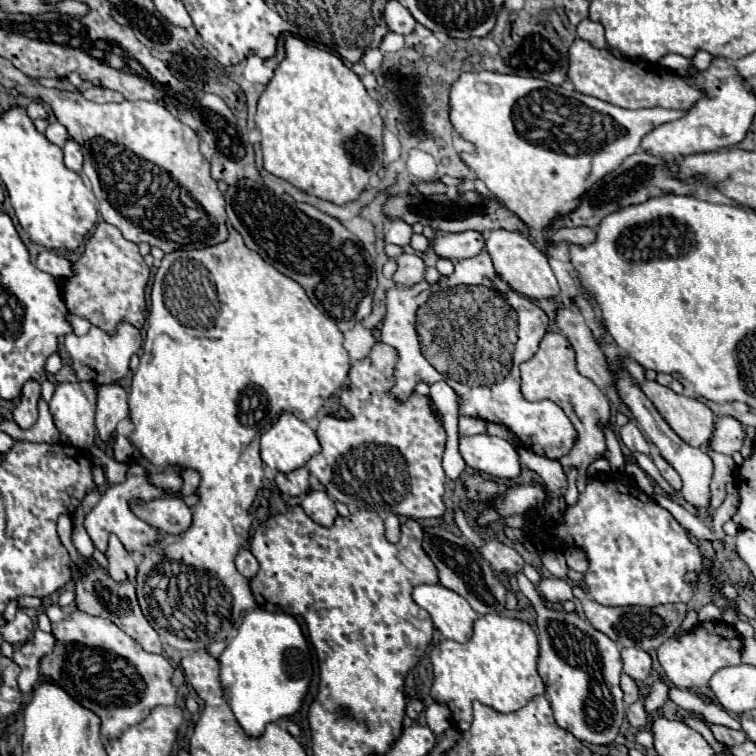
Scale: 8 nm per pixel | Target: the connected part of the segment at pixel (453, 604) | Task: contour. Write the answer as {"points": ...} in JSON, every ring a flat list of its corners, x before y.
{"points":[[419,585,413,589,413,601,431,615,435,627,447,639,459,643,471,639,477,613,455,591,443,585]]}

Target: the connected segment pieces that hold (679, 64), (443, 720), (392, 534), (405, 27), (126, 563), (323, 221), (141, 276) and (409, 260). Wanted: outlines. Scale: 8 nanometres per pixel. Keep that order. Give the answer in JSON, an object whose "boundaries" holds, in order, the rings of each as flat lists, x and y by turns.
{"boundaries":[[[665,55,659,63,663,67,667,67,667,69,675,71,677,75,685,75,689,71,689,65,691,65,691,61,687,57,683,57,683,55]],[[431,703,427,709,425,709,425,721,429,725,429,729,441,737,449,727,451,727,451,713,449,713,449,707,447,705,441,705,441,703]],[[387,515,387,519,385,519,385,537,387,537,387,541,397,543,399,535,401,535,399,517,397,515]],[[389,1,385,5,385,23,387,23,389,31,401,33,401,35,413,33,415,25,417,25,417,21,409,13,409,9,405,9,399,1]],[[117,537,109,539,109,549,105,551,105,557,109,559,109,575,113,581,117,581,117,583,135,581,135,575,137,575,135,563,133,563,131,555,123,549,123,545,119,543]],[[239,179,229,185,223,197,227,217,241,233,245,245,297,281,311,303,327,313,341,333,347,333,353,323,367,315,367,309,373,305,377,275,363,243,339,219,313,205,297,203,287,193,275,193,253,179]],[[101,221,89,237,83,255,75,261,75,277,63,283,63,297,69,313,87,319,91,325,113,335,119,323,141,329,147,317,145,287,149,267,135,243,127,241,119,229]],[[399,255,397,259,397,271,393,275,393,281,397,285,403,285,403,287,413,287,415,283,423,281,425,277,425,263,419,255]]]}

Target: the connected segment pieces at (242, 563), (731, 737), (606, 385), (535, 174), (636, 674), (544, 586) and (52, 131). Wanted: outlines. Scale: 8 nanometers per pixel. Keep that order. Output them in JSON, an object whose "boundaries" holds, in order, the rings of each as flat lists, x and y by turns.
{"boundaries":[[[247,547,239,549,239,553,235,557,235,565,237,565,237,571,241,575,245,575,247,579,253,579,257,575,257,571,259,571,259,563,257,563,257,559,251,555,251,551]],[[691,713,693,717,697,717,699,721,703,721,709,729,711,729,711,733,715,735,715,739,717,741,721,741,723,745,741,745,745,739,747,739,747,735,743,733,743,731,733,731,733,729,729,729,729,727,723,727,723,725,715,725,715,723,709,723,705,717,701,717,701,715,695,715,695,713]],[[559,307,555,311,555,323,559,327,559,331,567,337,567,341,571,343,571,347,577,353,577,369,583,377,591,379,595,385,599,385,599,389,605,391,605,395,613,401,619,403,619,397,615,393,615,381,607,371,607,357,603,355,601,347,595,343,595,337,591,333,591,329,587,327,583,315,579,309,565,309]],[[493,71,463,73,451,87,451,123,461,137,475,143,477,155,461,155,461,159,477,173,489,191,513,211,541,243,549,243,547,229,557,217,565,217,577,209,581,197,607,173,617,169,625,157,639,149,641,139,657,125,675,121,685,111,673,109,621,109,601,99,577,93,569,85,551,85,533,77,501,75]],[[629,647,621,649,621,659,623,659,623,671,635,679,637,683,643,683,649,673,651,673,651,655,643,649]],[[541,579,537,585,535,585,537,593,547,599,549,603,559,603,559,601,567,601,567,599,573,599,573,593,571,593,571,585,563,579]],[[51,123,51,125,45,129,45,137,47,137,49,141,53,141,55,145,59,145,59,147,63,147,63,145,69,141,69,133,67,133,67,129,65,129,61,123]]]}

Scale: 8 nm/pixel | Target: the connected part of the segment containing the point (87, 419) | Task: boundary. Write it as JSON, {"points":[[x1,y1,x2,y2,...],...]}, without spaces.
{"points":[[91,381,59,383,49,403,55,425,79,449,89,449,95,443,95,407,97,387]]}

